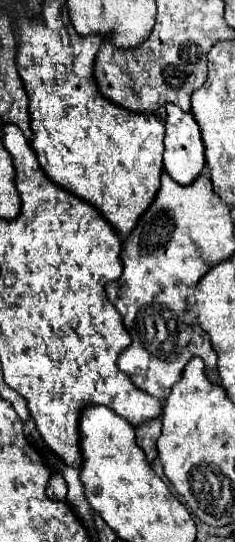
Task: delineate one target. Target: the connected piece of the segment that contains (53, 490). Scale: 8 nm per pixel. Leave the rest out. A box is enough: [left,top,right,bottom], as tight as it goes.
[46,480,66,500]

